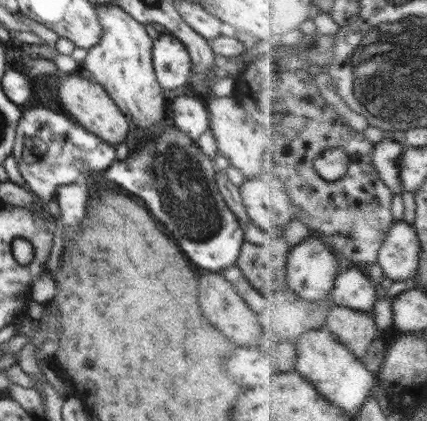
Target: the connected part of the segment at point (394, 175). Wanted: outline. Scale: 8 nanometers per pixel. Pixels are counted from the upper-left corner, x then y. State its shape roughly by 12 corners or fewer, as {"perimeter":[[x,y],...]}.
{"perimeter":[[389,137],[375,147],[375,167],[404,193],[401,161],[407,144]]}

